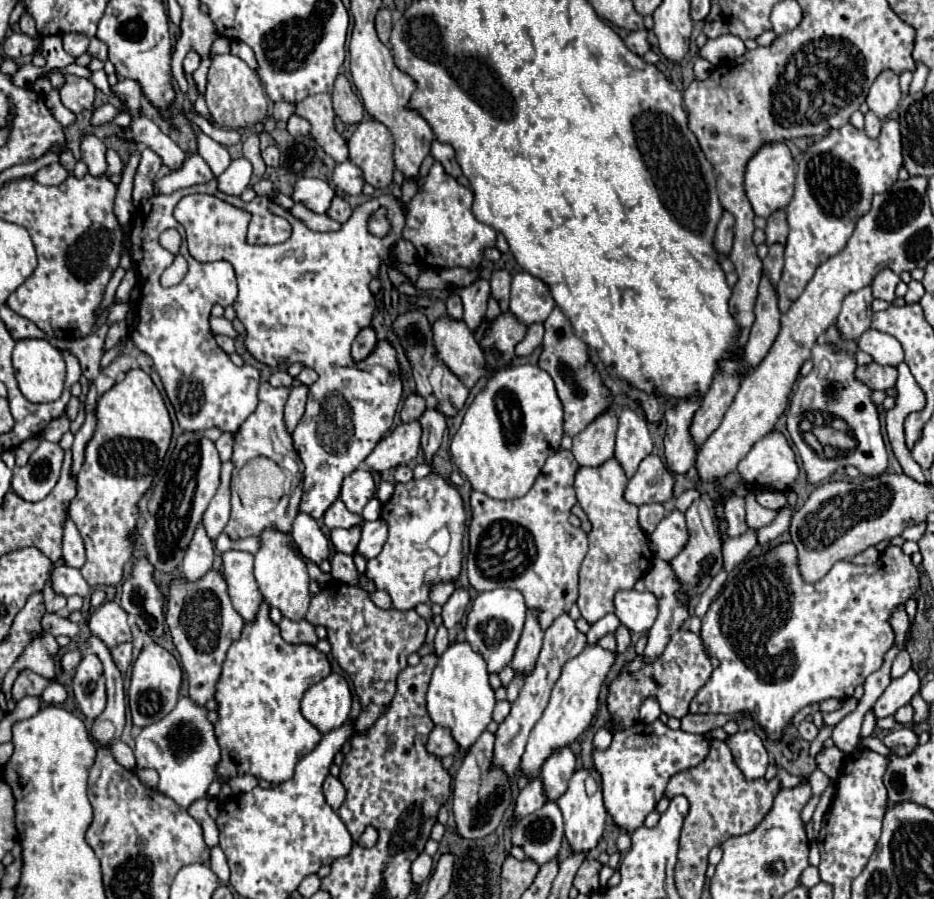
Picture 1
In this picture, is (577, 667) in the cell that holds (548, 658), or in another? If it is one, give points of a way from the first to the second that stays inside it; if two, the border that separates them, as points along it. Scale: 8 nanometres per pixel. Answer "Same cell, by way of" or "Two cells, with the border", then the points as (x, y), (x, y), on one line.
Two cells, with the border (530, 736), (533, 727), (541, 719), (544, 710), (547, 708), (553, 687), (559, 680), (565, 663), (569, 659), (580, 655), (587, 645)

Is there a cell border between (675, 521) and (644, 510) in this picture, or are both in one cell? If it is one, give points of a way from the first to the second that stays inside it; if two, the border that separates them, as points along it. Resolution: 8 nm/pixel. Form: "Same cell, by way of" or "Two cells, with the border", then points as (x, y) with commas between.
Two cells, with the border (648, 536), (651, 533), (653, 533), (653, 531), (655, 531), (657, 525), (665, 518), (665, 515), (668, 515), (669, 509)

